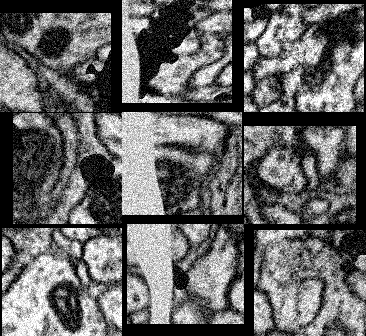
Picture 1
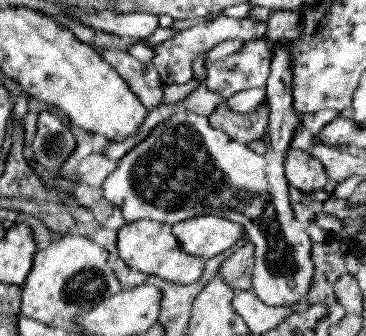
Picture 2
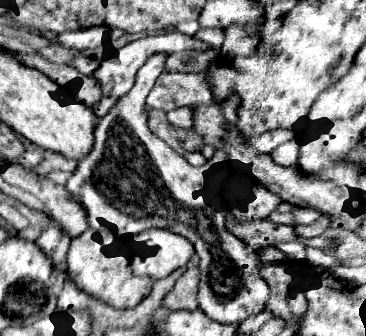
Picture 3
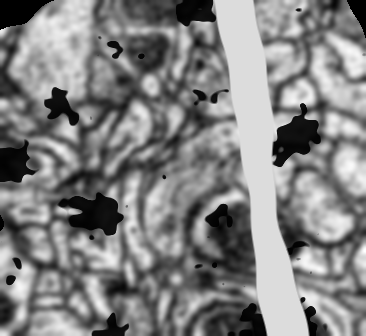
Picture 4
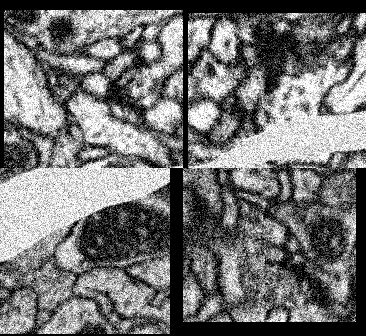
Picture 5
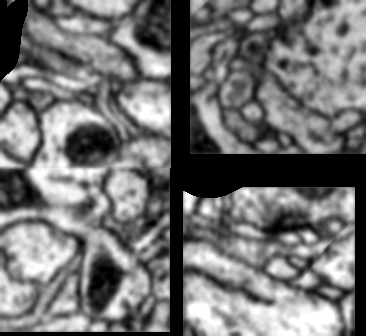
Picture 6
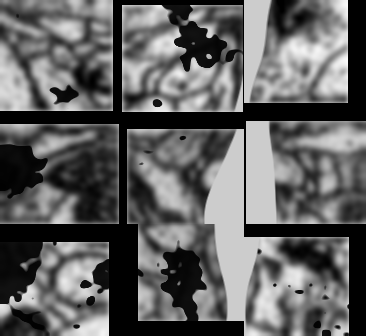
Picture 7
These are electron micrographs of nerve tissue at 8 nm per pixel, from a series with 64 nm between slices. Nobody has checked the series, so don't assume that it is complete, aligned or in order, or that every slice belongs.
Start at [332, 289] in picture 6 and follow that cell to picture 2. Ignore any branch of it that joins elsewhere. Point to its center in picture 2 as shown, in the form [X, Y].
[174, 93]

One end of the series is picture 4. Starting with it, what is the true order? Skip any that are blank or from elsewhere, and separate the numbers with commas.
4, 1, 5, 7, 2, 3, 6

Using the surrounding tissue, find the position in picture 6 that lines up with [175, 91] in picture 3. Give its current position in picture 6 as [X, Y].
[246, 85]

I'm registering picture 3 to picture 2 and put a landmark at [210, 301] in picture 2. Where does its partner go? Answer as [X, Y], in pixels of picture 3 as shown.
[152, 321]

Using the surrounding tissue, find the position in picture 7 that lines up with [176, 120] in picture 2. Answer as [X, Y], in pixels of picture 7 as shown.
[103, 138]

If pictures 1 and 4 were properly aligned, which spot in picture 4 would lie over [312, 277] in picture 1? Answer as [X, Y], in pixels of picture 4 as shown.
[220, 64]

